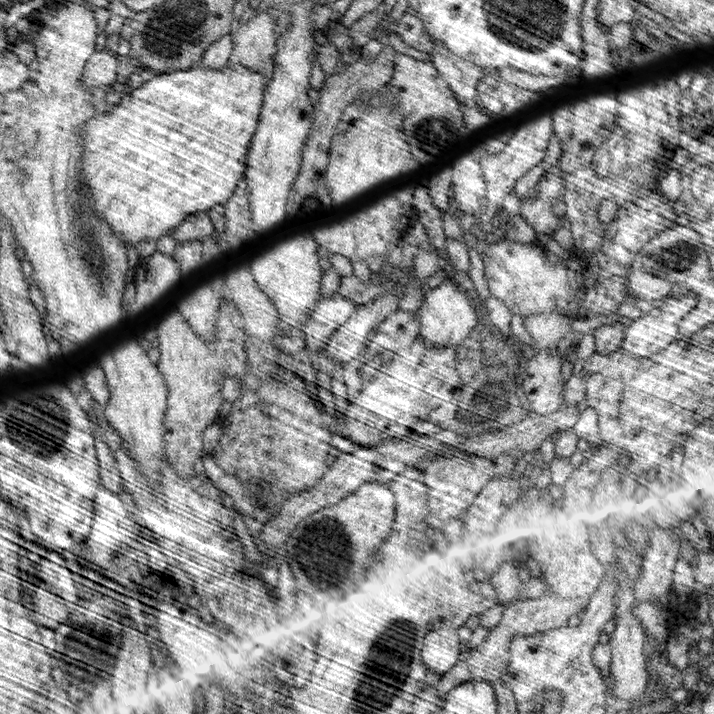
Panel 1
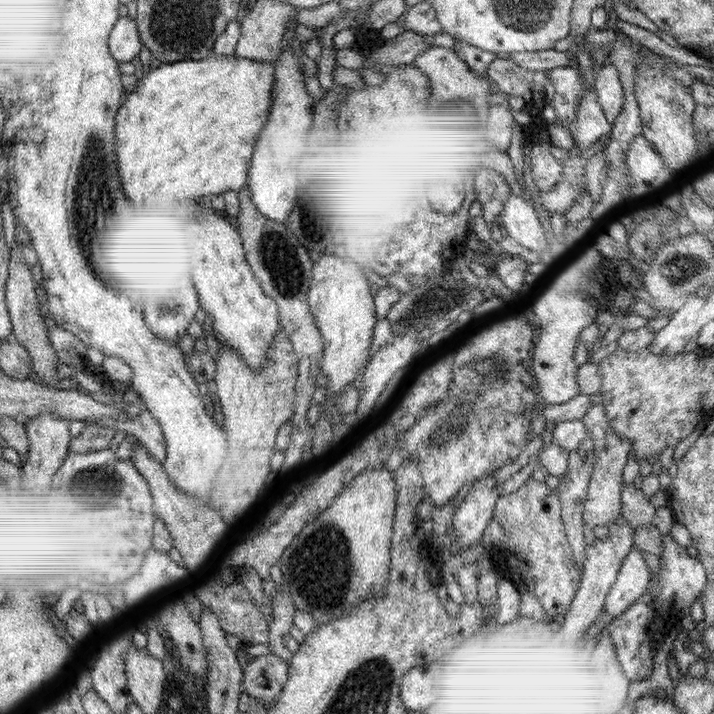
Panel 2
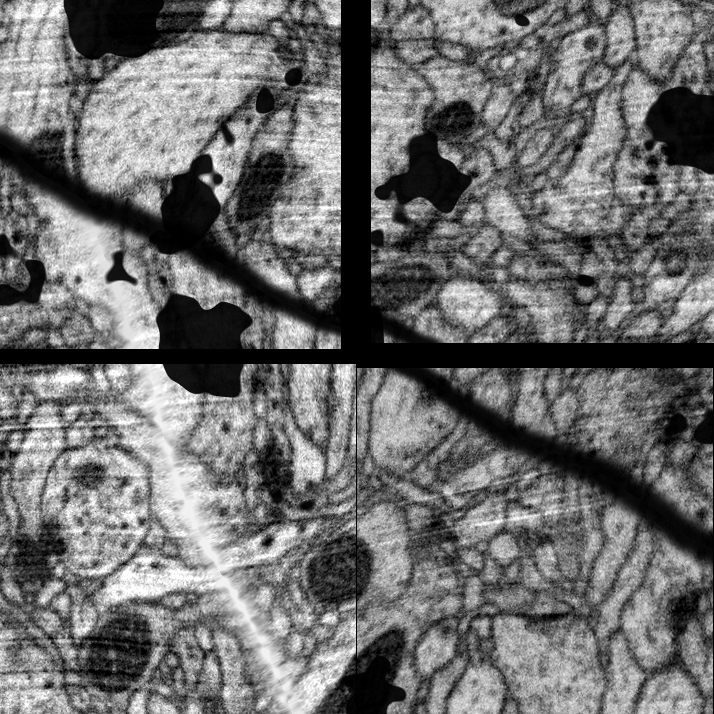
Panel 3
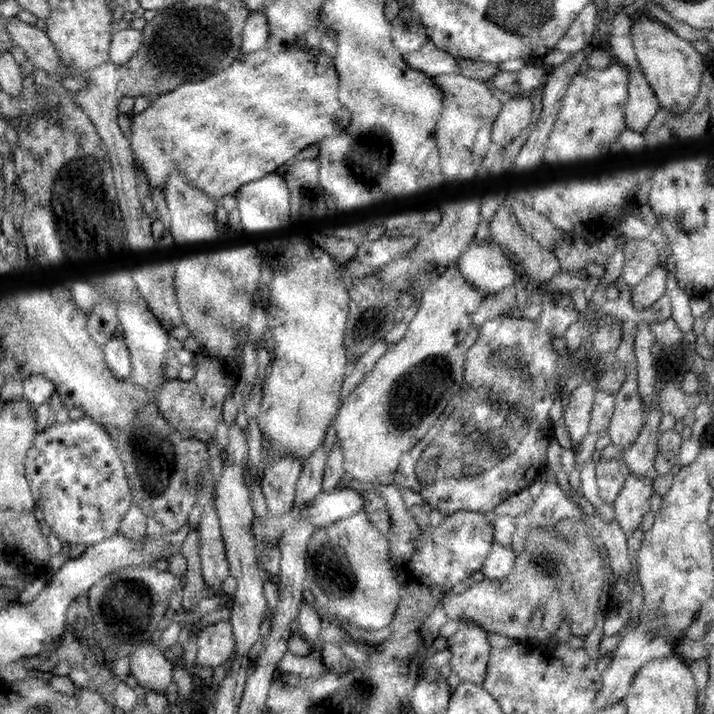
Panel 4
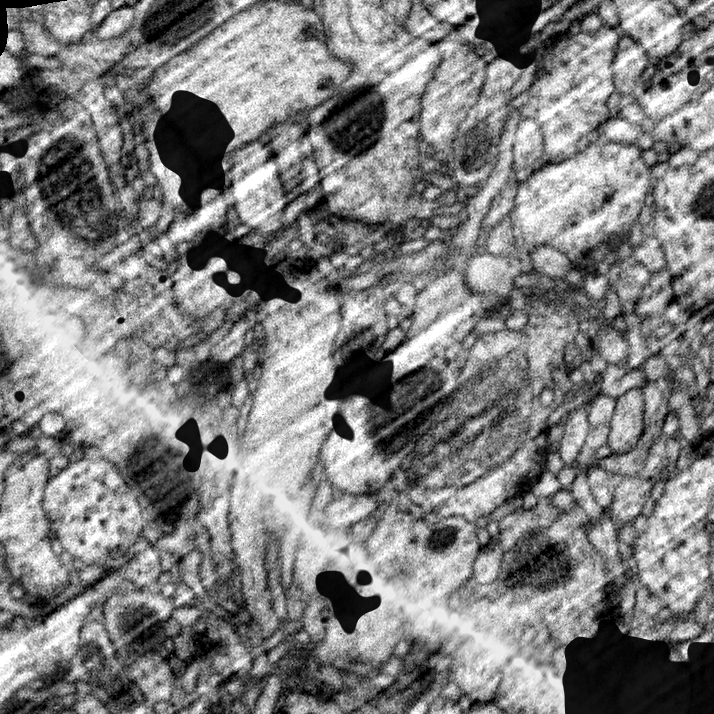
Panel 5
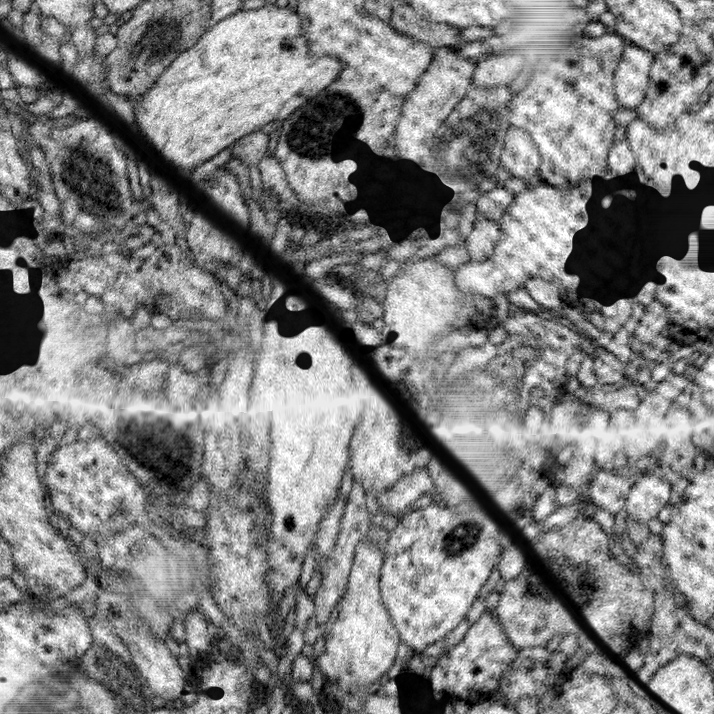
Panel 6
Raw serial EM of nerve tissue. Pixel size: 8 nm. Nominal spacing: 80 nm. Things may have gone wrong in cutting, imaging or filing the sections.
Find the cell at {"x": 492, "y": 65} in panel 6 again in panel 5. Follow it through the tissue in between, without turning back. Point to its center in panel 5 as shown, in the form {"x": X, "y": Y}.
{"x": 502, "y": 73}

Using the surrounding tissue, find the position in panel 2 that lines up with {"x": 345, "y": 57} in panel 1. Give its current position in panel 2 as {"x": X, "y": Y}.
{"x": 355, "y": 51}

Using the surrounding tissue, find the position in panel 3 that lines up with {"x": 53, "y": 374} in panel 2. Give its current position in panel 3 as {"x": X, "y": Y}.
{"x": 39, "y": 333}

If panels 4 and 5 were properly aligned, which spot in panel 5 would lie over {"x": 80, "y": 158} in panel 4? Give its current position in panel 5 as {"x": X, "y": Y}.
{"x": 67, "y": 131}

